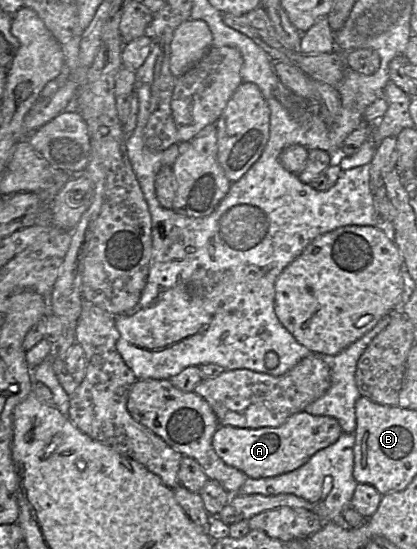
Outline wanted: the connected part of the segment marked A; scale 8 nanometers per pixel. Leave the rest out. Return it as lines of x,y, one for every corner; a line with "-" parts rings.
301,411
278,427
252,429
220,425
212,437
212,446
225,464
240,470
248,478
258,479
275,477
301,467
316,452
335,443
342,433
337,419

